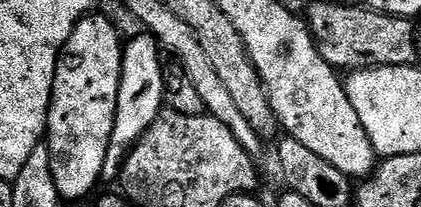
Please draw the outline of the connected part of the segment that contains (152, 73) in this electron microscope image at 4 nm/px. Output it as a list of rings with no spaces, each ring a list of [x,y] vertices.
[[[142,34],[136,40],[127,40],[123,50],[123,69],[121,70],[121,86],[117,98],[117,114],[115,115],[115,129],[109,142],[109,150],[103,167],[103,180],[109,182],[120,175],[123,161],[127,158],[133,145],[149,130],[149,126],[159,113],[164,111],[163,103],[163,65],[159,60],[161,49],[155,43],[155,37]]]

